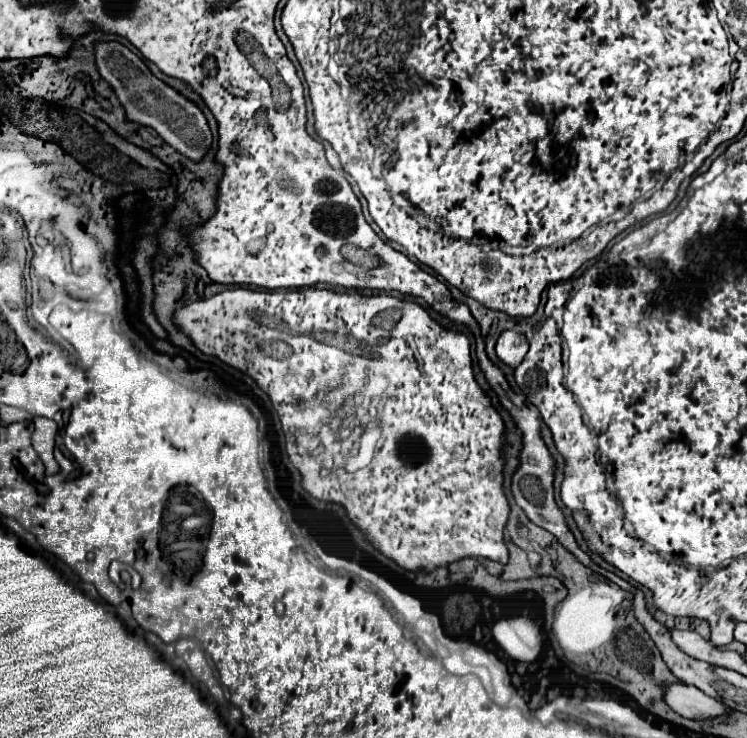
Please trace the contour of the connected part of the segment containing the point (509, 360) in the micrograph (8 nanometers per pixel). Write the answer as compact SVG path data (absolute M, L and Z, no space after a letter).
M509 329L509 331L503 331L503 333L499 335L495 349L497 349L497 357L499 357L503 363L507 363L509 367L515 369L515 367L523 361L525 353L527 353L529 341L527 341L527 337L525 337L523 333Z

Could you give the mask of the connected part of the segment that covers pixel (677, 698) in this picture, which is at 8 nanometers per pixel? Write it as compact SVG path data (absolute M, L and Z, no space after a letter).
M671 685L665 693L665 701L669 707L685 719L713 719L725 717L731 713L721 701L707 697L703 691L695 689L693 685Z

